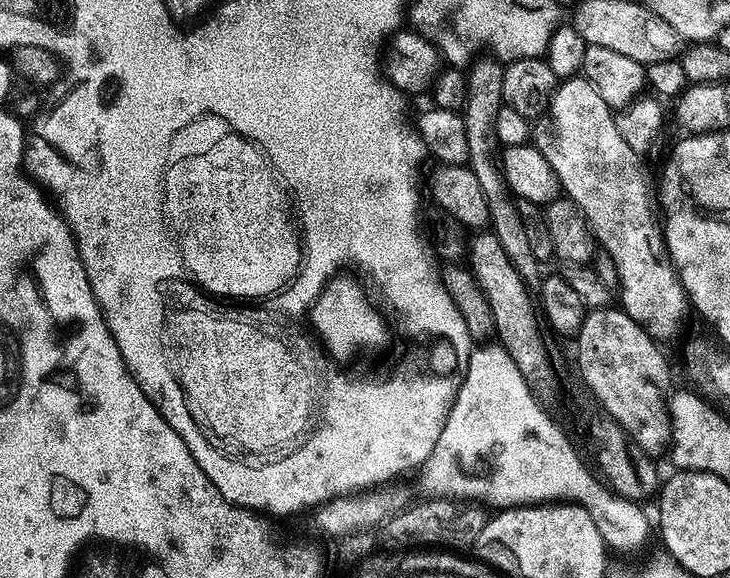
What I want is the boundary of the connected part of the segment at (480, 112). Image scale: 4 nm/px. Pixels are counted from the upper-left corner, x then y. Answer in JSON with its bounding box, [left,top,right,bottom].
[462,55,542,290]

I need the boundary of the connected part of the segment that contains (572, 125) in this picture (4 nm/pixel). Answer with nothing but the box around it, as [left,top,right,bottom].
[530,78,690,342]

